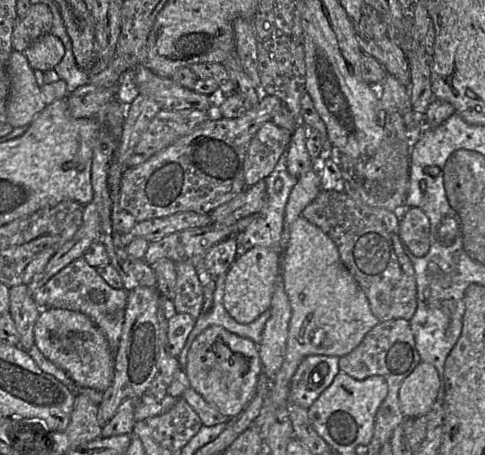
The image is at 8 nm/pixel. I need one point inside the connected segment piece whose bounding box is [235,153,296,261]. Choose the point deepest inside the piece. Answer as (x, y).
(267, 230)

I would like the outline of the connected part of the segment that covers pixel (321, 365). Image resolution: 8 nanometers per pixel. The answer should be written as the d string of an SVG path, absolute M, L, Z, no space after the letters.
M326 355L305 357L292 377L288 403L308 409L340 372L339 358Z

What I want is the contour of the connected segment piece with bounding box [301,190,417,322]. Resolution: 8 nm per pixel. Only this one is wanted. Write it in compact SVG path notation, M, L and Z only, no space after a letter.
M320 191L301 216L320 228L336 245L341 262L368 298L380 322L410 320L417 309L417 286L411 259L398 236L400 214L369 206L344 191Z

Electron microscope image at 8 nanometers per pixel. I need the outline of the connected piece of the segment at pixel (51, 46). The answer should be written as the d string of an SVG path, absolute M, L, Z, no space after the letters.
M45 34L24 51L34 71L53 70L65 55L63 42L53 34Z

